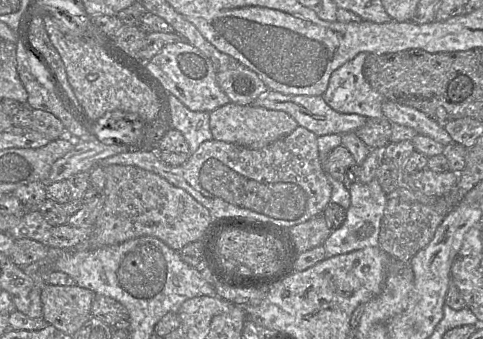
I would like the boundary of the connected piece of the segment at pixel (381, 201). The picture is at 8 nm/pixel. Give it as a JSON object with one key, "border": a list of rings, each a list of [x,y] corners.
{"border":[[[376,178],[366,184],[358,181],[352,182],[348,189],[350,191],[351,204],[346,211],[346,219],[343,224],[339,228],[332,230],[323,243],[326,258],[366,247],[378,246],[381,219],[388,201],[387,194],[383,191]]]}

